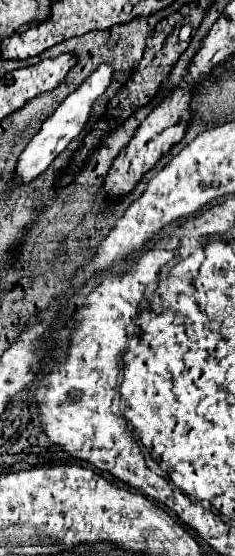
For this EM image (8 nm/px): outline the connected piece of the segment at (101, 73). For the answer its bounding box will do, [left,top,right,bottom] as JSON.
[17,61,115,183]

